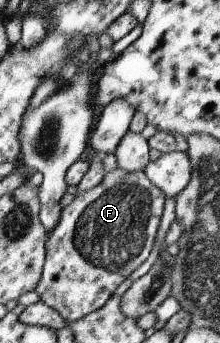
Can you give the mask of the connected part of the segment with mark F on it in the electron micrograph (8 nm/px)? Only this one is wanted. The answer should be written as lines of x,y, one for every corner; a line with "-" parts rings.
117,168
106,172
93,189
73,196
73,201
61,208
59,221
44,243
44,264
34,289
39,300
59,313
67,323
99,309
112,296
115,287
147,259
151,247
155,245
164,198
142,171
125,173

